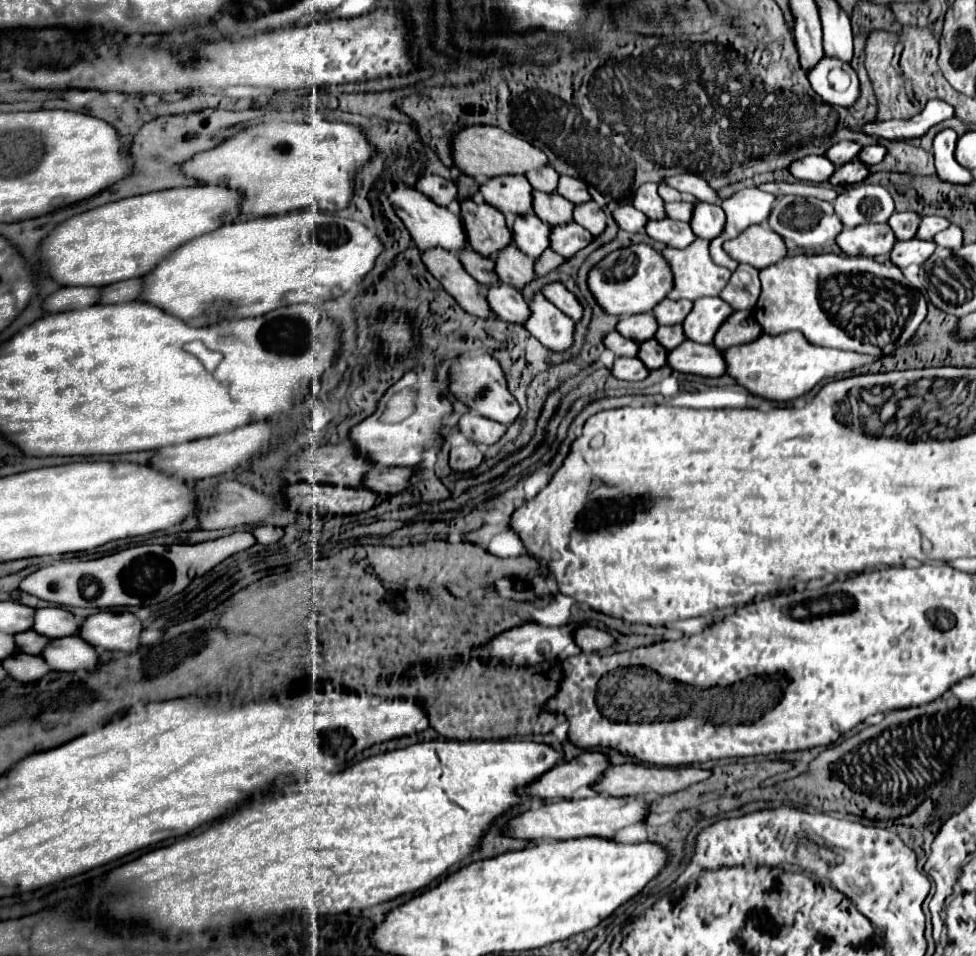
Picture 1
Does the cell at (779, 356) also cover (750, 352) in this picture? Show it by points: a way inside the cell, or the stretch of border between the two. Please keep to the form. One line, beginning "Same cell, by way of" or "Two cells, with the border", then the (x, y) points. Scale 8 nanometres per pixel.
Same cell, by way of (771, 353)

